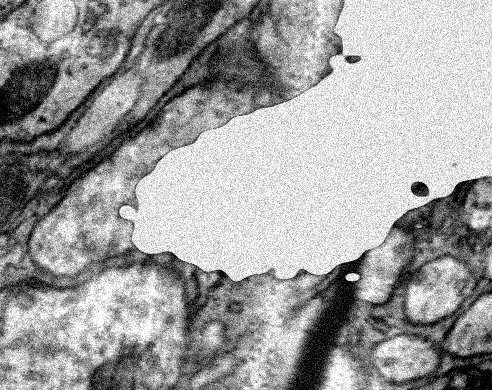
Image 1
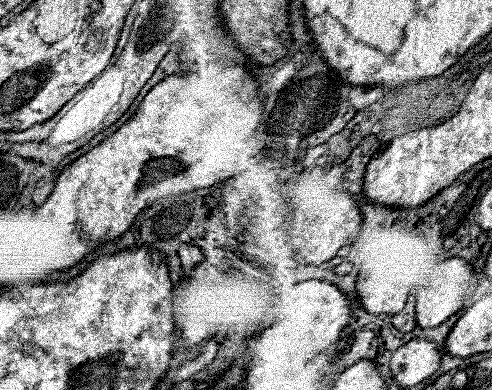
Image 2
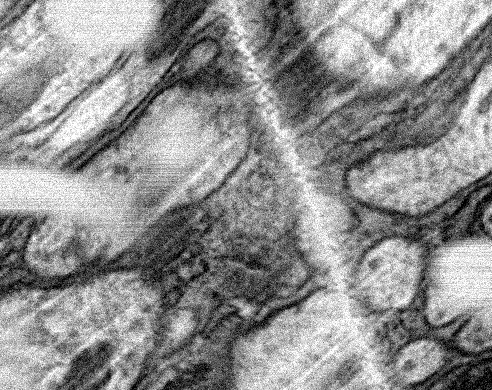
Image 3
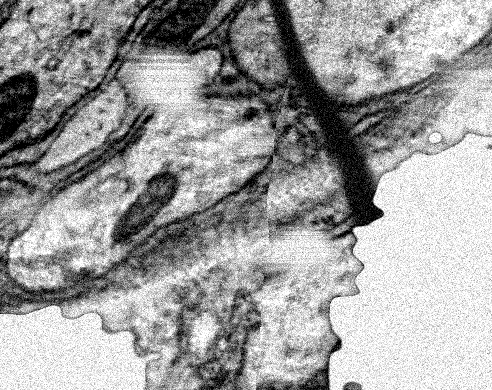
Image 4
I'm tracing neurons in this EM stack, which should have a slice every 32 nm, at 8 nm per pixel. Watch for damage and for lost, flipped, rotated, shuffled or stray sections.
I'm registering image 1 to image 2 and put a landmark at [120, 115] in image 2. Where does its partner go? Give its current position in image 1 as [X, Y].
[134, 124]

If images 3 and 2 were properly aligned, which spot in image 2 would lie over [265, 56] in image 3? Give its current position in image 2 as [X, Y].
[280, 70]

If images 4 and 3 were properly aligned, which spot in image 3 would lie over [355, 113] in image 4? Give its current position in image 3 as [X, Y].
[369, 110]

